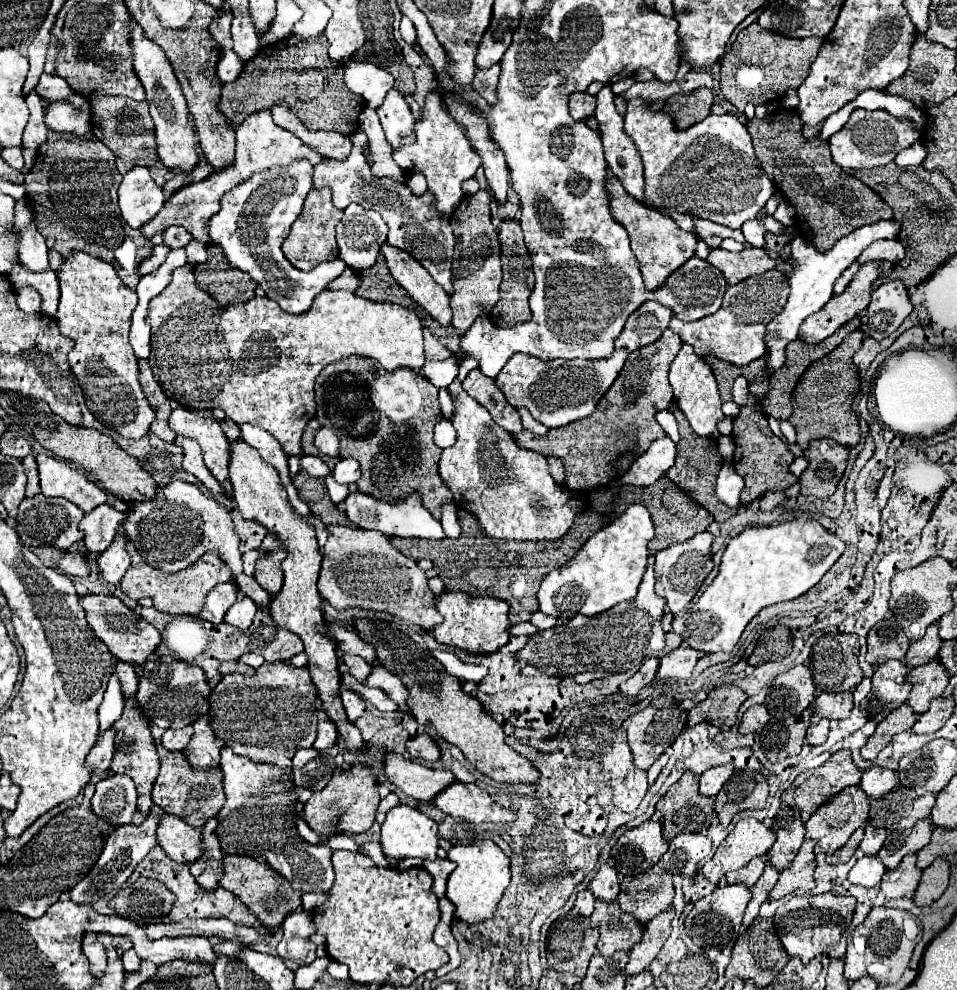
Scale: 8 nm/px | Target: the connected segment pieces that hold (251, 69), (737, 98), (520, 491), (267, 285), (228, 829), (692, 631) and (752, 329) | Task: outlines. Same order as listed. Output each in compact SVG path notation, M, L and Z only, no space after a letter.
M288 37L284 41L278 41L276 45L264 47L260 55L256 55L252 61L246 63L242 75L236 81L224 85L220 109L228 117L238 117L238 115L246 117L262 109L272 109L274 105L286 105L298 115L298 119L310 131L340 131L344 135L350 135L358 127L358 115L362 113L364 99L354 95L350 89L346 89L342 73L344 73L342 63L328 57L328 43L324 37L322 39L320 37L310 37L310 39Z
M758 23L742 29L732 43L730 51L722 57L720 69L720 89L724 97L744 111L746 103L774 103L784 97L788 87L800 87L804 77L808 77L808 69L816 59L820 45L824 39L808 37L808 39L790 39L768 29L762 29Z
M456 379L450 387L458 397L454 401L454 419L452 425L458 431L458 439L450 449L442 451L438 473L442 481L454 495L458 509L474 513L488 537L494 539L516 539L516 541L542 541L542 539L560 539L574 525L574 517L588 507L588 497L584 491L570 491L564 485L556 485L548 471L546 457L536 451L526 451L516 445L512 435L506 429L500 429L490 417L490 413L476 403Z
M304 159L286 165L272 167L264 173L254 173L252 179L236 185L234 191L226 191L220 201L220 213L210 219L208 231L214 243L218 243L230 265L240 271L250 273L250 277L266 291L266 297L276 301L288 313L304 313L310 309L314 297L328 289L330 281L334 281L344 269L344 261L334 259L328 263L320 263L312 271L300 271L286 261L282 253L282 243L288 237L288 229L300 215L304 199L312 189L312 165Z
M228 747L222 749L220 767L224 771L226 805L220 811L220 825L216 833L222 849L230 855L238 853L266 861L302 893L328 891L332 887L332 849L306 843L298 835L296 825L290 825L290 785L286 785L290 783L290 777L284 779L284 773L280 773L276 765L258 765L256 761L248 761L248 757L232 753Z
M806 517L780 525L744 529L728 543L720 573L712 585L684 613L684 617L674 619L672 627L682 635L684 645L696 651L730 653L744 627L760 609L804 595L830 571L844 549L846 545L836 533L826 531L818 521Z
M770 269L764 275L748 277L746 281L728 287L722 299L722 307L714 315L704 317L696 323L684 323L674 317L670 321L670 329L682 339L682 343L692 345L694 353L700 357L714 355L734 365L748 365L750 361L766 353L764 343L766 325L784 309L788 293L790 293L788 277L778 269Z

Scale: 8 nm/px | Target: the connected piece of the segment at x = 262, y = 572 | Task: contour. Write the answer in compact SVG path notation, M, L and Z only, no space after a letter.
M272 549L268 551L256 565L256 581L272 595L282 589L284 573L282 573L282 561L286 559L286 549Z

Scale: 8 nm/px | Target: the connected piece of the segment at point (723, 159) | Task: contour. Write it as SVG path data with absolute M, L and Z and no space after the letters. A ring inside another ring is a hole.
M644 99L628 101L625 114L624 129L634 139L644 161L646 203L664 205L710 221L730 221L730 227L742 227L746 241L752 246L755 234L784 233L790 229L773 216L756 219L770 195L776 193L776 187L758 165L746 125L734 115L710 113L704 121L680 131L670 113L652 111Z

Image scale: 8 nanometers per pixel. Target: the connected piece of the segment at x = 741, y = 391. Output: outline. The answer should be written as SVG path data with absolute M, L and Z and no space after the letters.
M738 377L736 381L734 381L734 389L732 389L732 399L734 399L734 403L738 403L740 407L744 407L744 405L754 405L754 401L752 399L748 399L748 381L744 379L744 377Z

